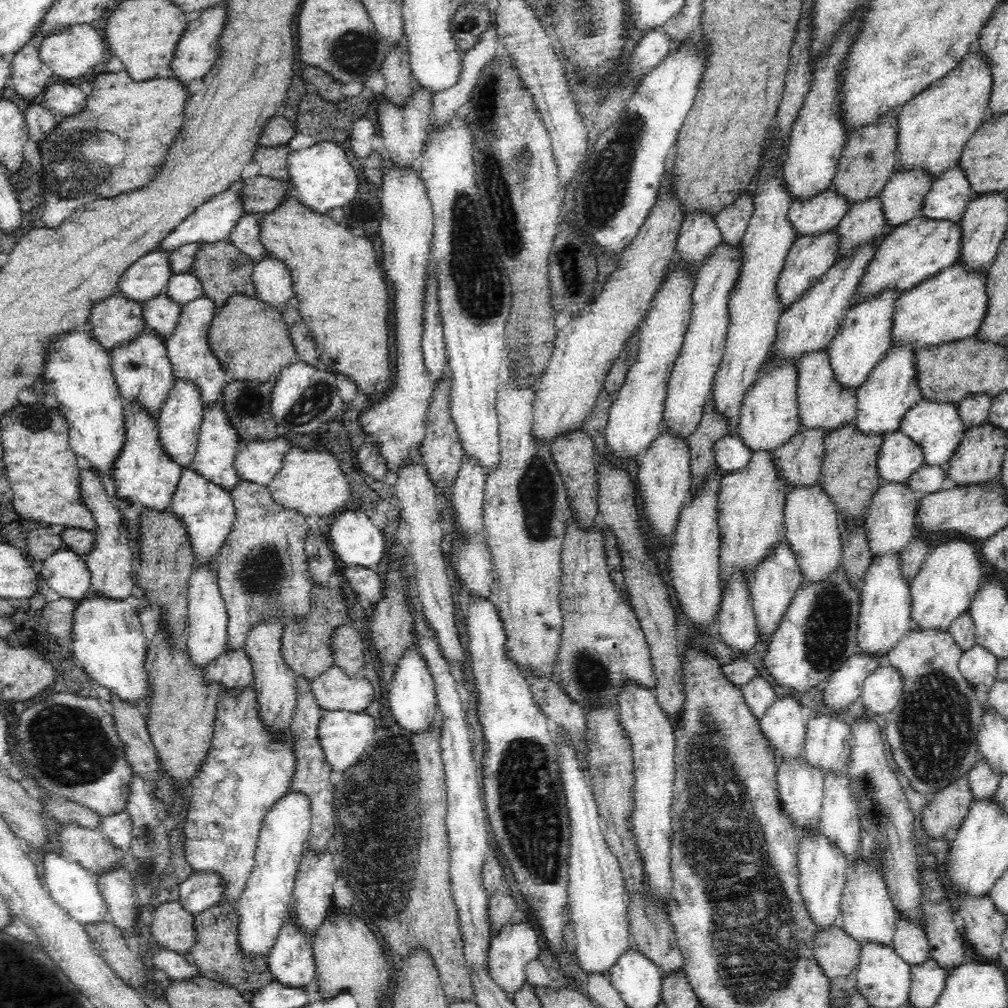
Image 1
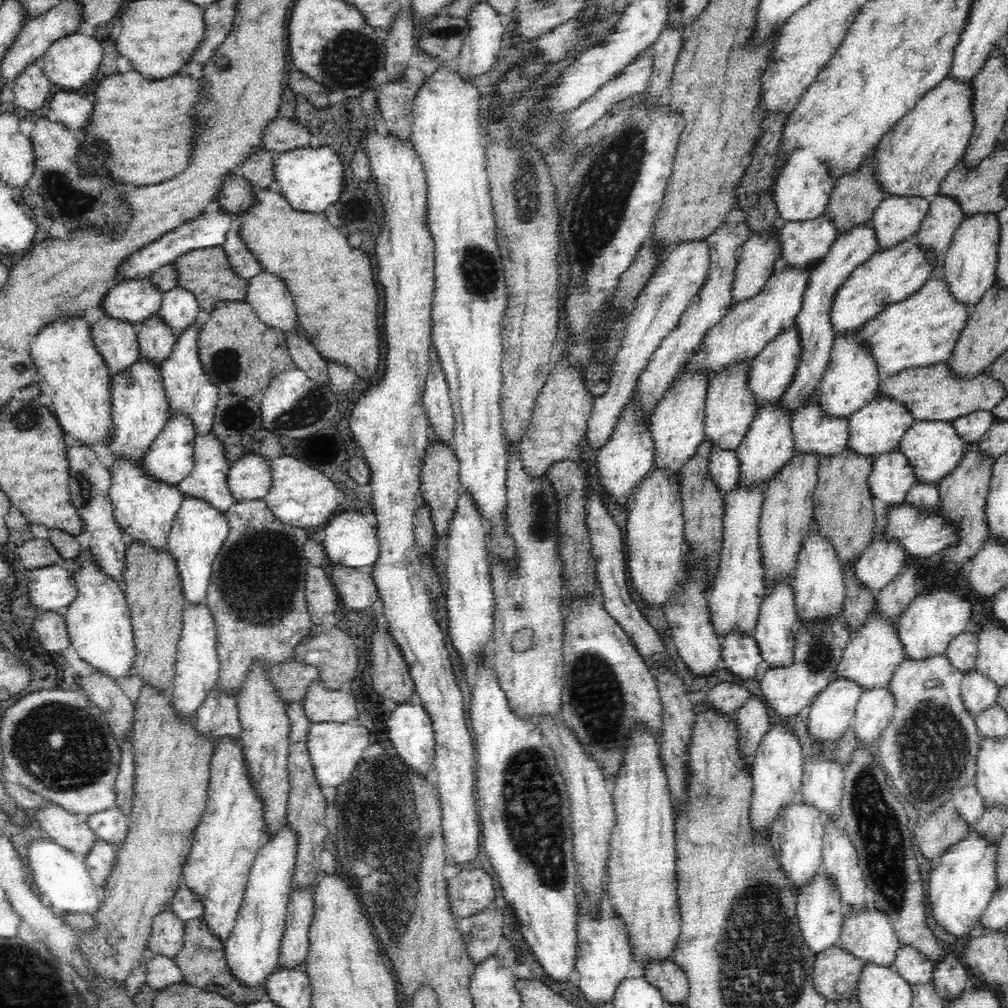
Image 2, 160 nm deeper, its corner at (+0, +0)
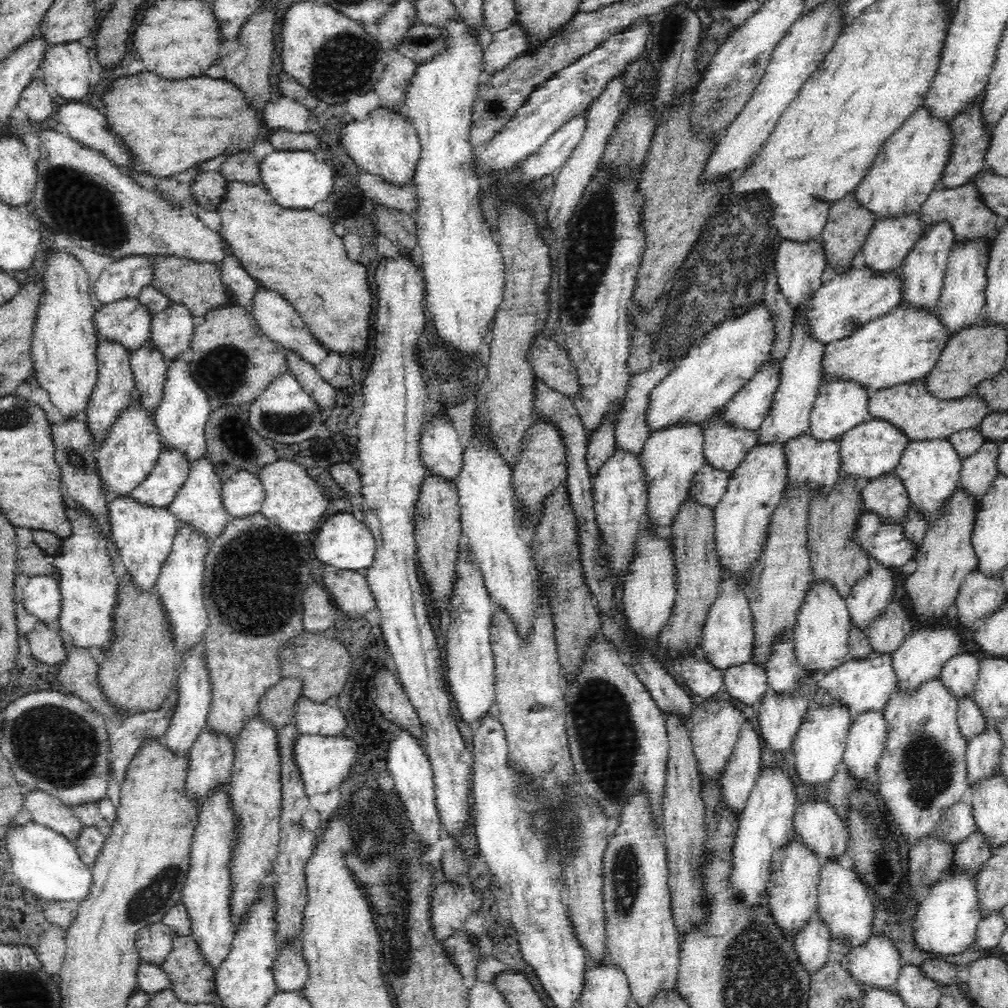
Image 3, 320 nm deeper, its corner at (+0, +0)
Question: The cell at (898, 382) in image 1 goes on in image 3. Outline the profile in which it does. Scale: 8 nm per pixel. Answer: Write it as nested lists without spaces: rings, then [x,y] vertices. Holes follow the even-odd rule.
[[[882,418],[865,419],[860,425],[852,426],[844,432],[840,438],[840,472],[866,482],[877,474],[894,471],[908,441],[908,435],[895,423]]]

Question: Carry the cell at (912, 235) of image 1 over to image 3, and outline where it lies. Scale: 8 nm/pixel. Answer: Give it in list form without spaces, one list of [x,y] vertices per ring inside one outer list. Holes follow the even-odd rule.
[[[868,266],[846,270],[834,276],[812,296],[811,310],[807,313],[815,338],[828,344],[856,333],[863,324],[884,316],[899,306],[905,289],[902,266],[896,270],[876,271]]]

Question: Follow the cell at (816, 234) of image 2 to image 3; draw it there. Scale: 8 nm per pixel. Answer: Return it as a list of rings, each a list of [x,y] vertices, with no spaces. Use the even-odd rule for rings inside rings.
[[[821,237],[807,238],[804,241],[782,239],[775,259],[781,294],[792,308],[806,302],[821,288],[822,273],[827,265],[824,239]]]

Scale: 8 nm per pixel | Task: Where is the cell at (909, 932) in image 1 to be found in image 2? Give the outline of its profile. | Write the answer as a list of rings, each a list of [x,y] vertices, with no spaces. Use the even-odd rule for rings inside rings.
[[[903,944],[896,951],[892,965],[898,969],[898,973],[910,983],[910,986],[933,978],[933,962],[912,945]]]

